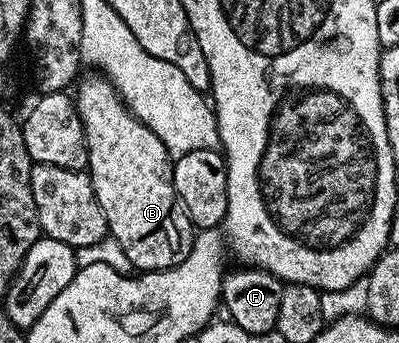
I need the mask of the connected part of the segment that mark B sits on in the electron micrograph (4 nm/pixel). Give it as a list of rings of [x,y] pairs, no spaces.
[[[92,72],[89,78],[83,78],[84,77],[81,77],[79,81],[75,83],[74,101],[78,108],[78,116],[84,125],[84,135],[86,136],[86,148],[88,149],[88,168],[86,172],[92,178],[94,196],[98,200],[98,204],[106,216],[109,235],[114,240],[118,240],[118,244],[122,244],[122,252],[126,252],[126,257],[130,260],[130,264],[137,271],[169,270],[178,264],[182,264],[182,260],[186,260],[186,256],[190,256],[194,227],[192,221],[188,219],[187,212],[184,211],[184,205],[182,205],[179,198],[176,197],[176,189],[172,183],[172,164],[174,161],[172,155],[166,152],[166,144],[162,144],[162,140],[158,140],[158,136],[154,136],[154,132],[150,132],[150,128],[146,128],[146,124],[139,122],[138,119],[128,111],[128,105],[123,102],[120,98],[120,94],[107,78],[96,72]]]

